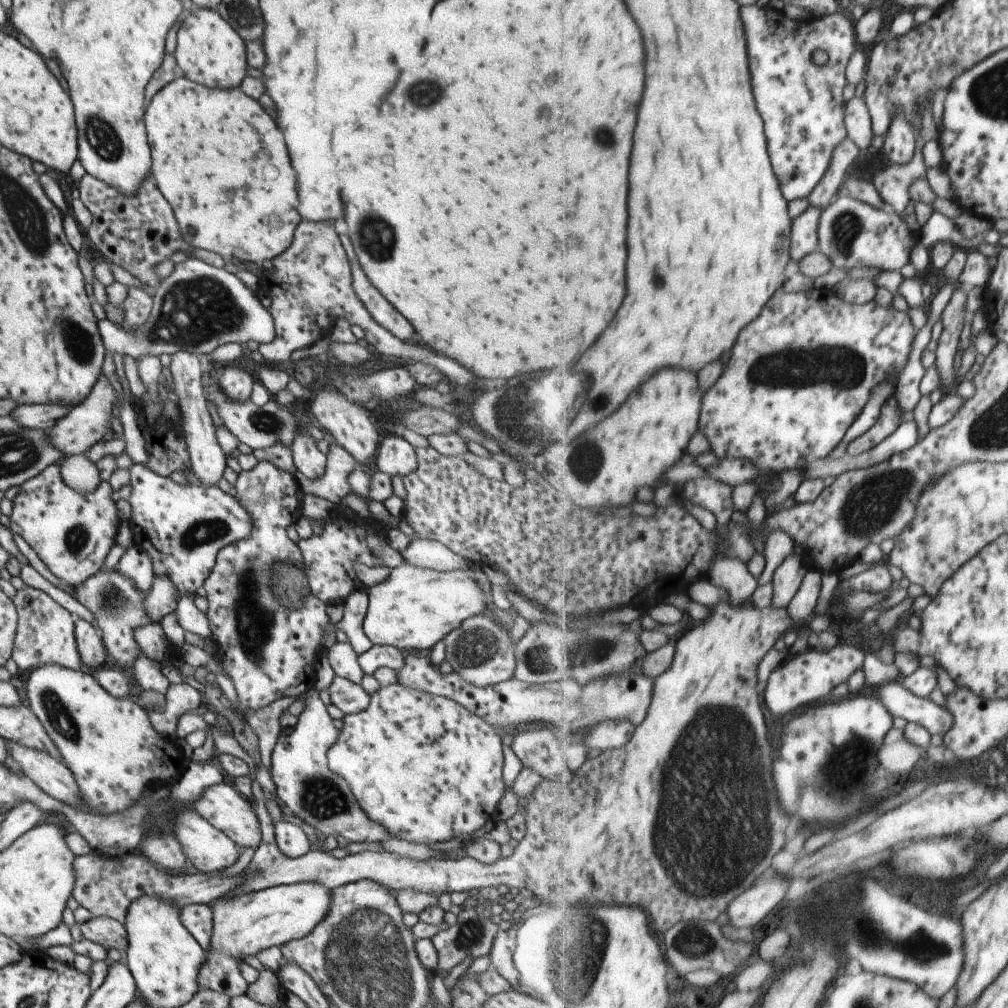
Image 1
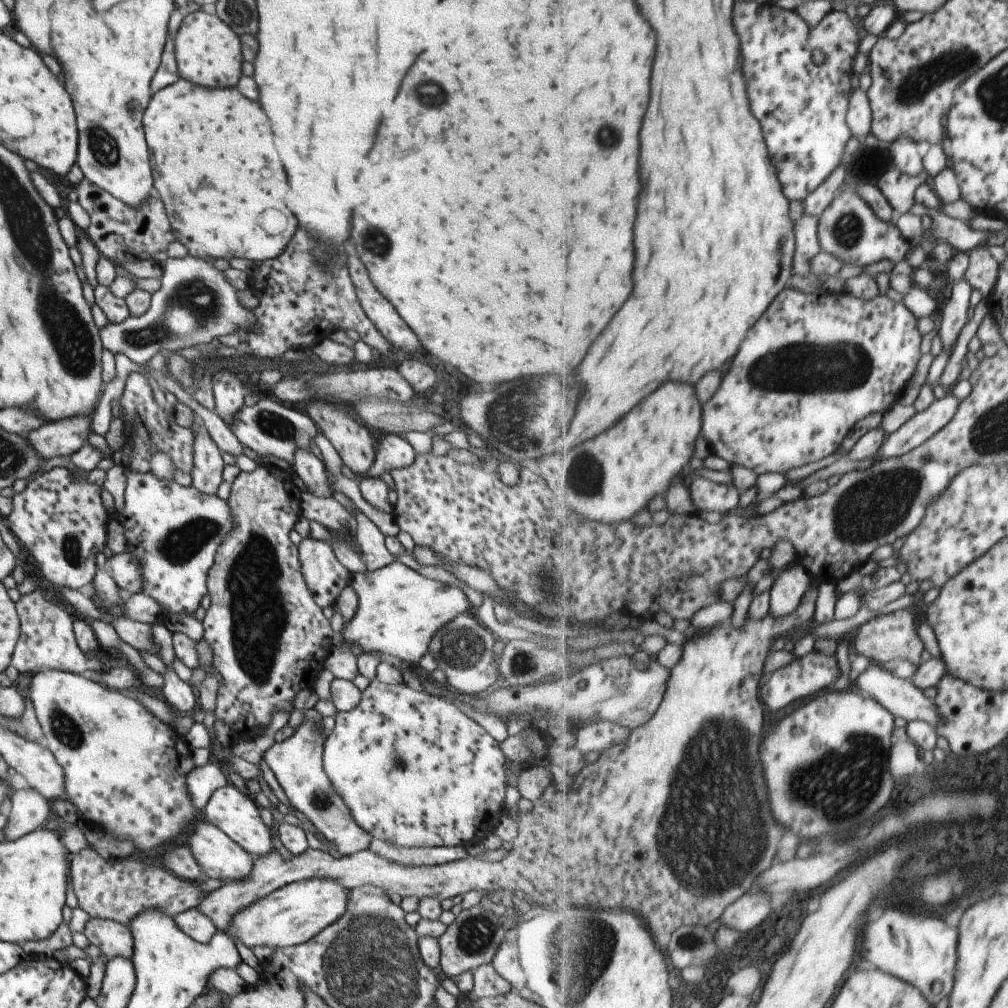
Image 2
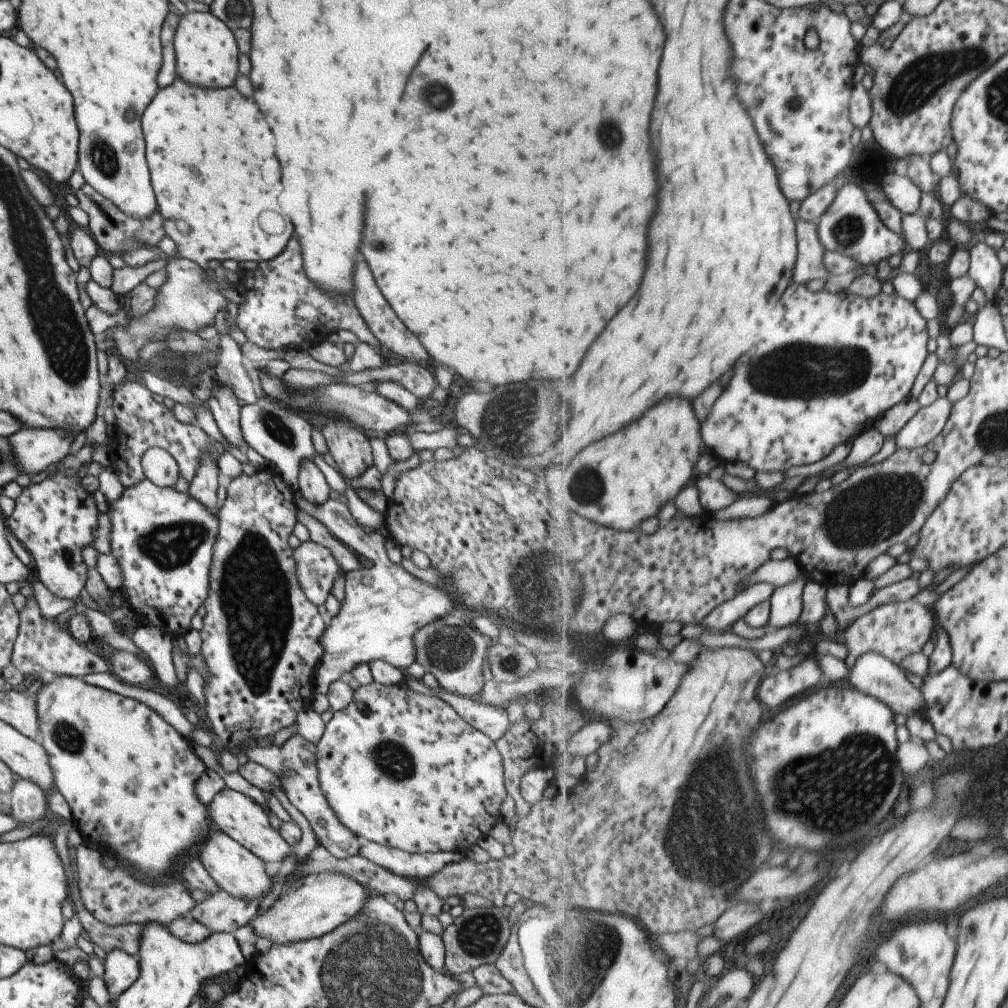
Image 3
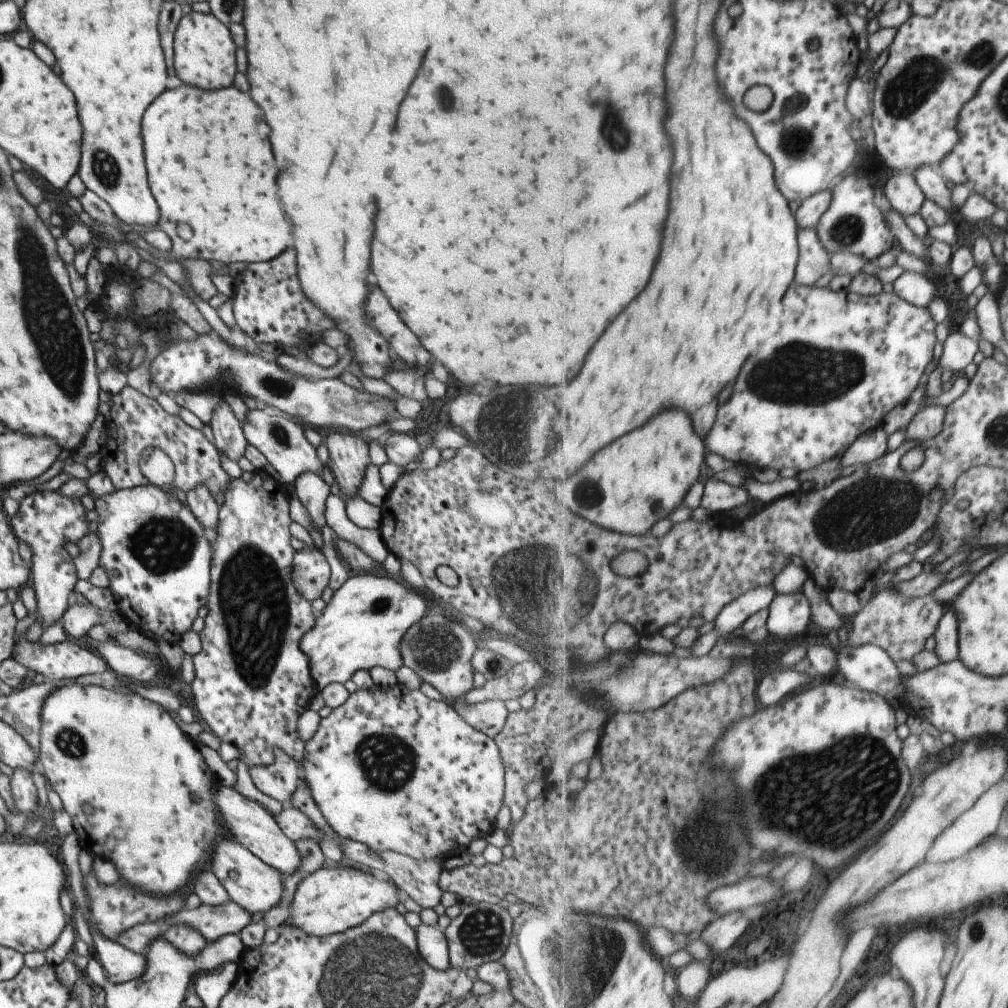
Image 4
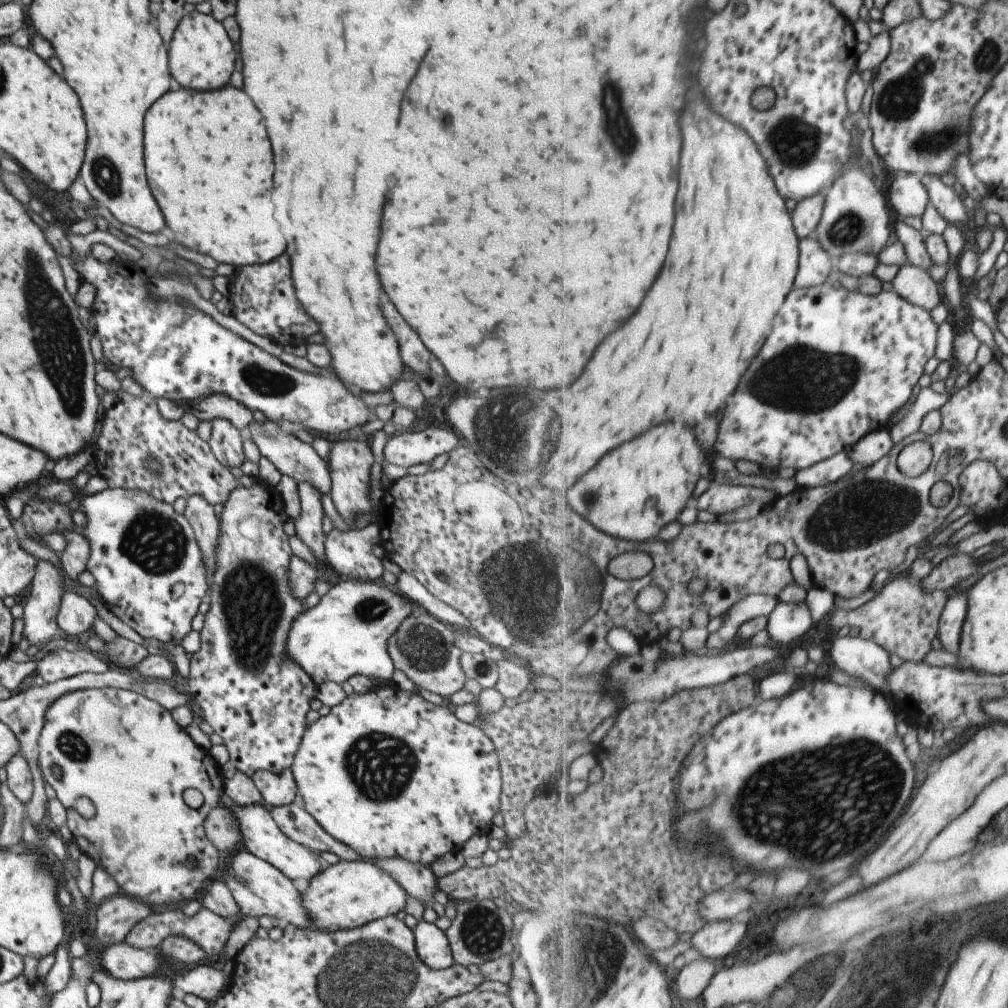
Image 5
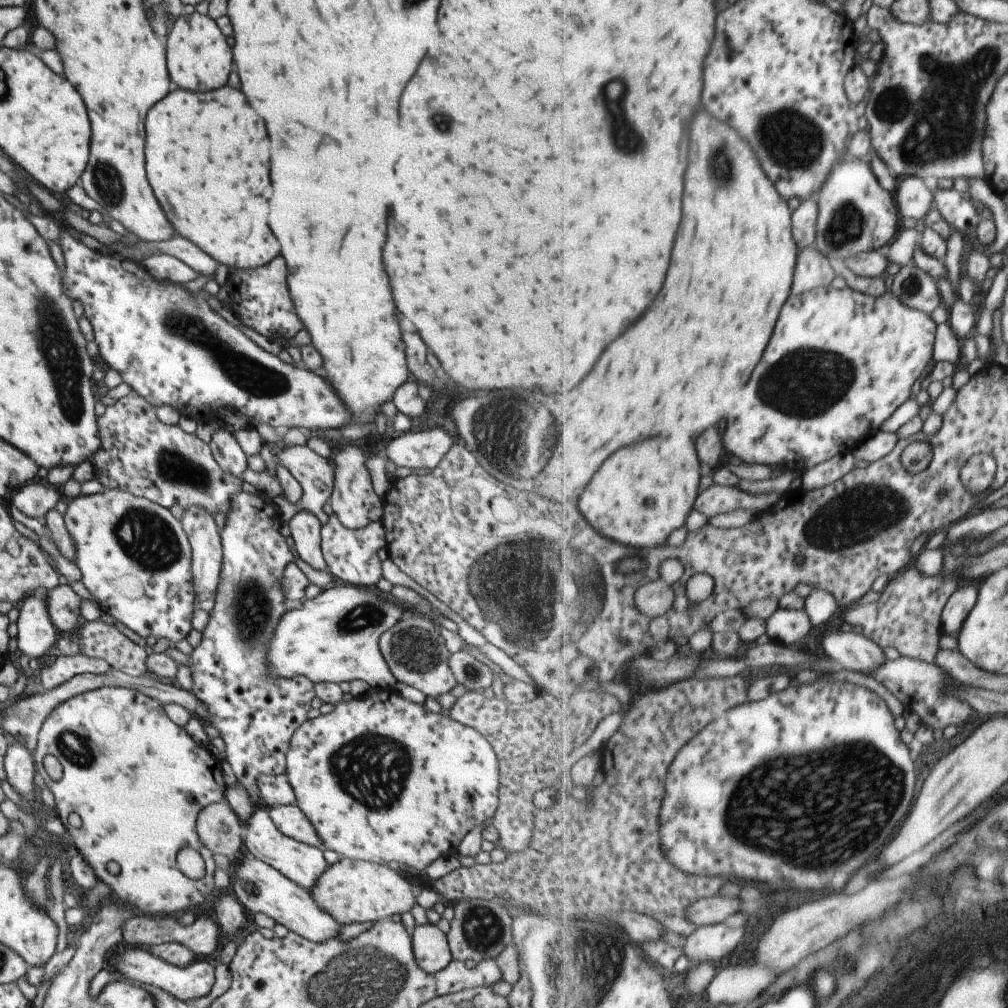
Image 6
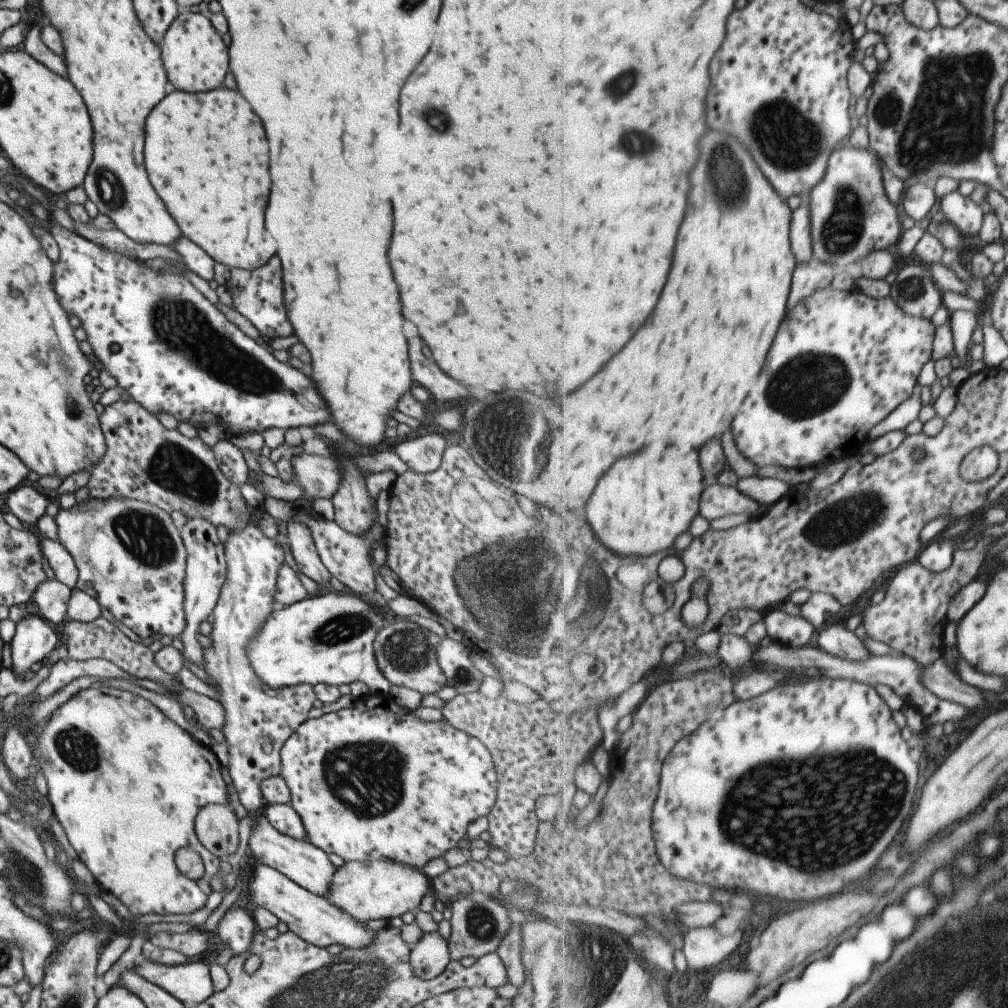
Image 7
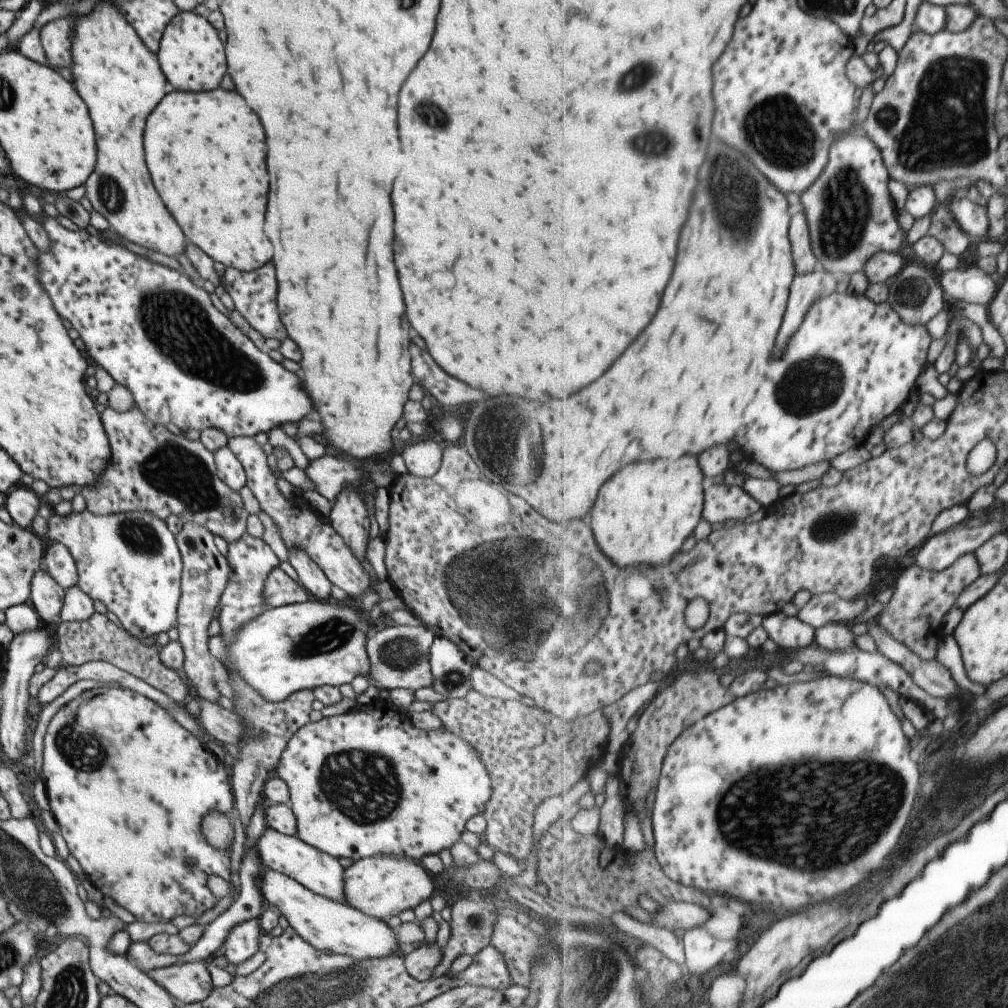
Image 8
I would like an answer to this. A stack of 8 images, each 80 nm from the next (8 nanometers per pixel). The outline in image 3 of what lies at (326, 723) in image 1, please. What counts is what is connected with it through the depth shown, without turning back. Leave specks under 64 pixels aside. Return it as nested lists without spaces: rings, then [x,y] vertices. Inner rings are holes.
[[[299,733],[289,737],[281,746],[265,745],[264,747],[245,748],[247,761],[253,761],[280,777],[285,796],[289,802],[305,817],[317,842],[335,858],[342,859],[357,855],[362,840],[340,823],[332,813],[318,781],[315,744],[305,740]]]

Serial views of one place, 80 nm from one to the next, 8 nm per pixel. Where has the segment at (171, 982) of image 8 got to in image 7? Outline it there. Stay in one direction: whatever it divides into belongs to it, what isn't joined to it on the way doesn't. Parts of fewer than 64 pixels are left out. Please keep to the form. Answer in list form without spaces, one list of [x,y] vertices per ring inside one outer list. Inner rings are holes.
[[[135,960],[134,972],[147,982],[159,986],[186,1006],[197,1005],[211,996],[212,984],[205,962],[187,962],[165,966],[151,960]]]

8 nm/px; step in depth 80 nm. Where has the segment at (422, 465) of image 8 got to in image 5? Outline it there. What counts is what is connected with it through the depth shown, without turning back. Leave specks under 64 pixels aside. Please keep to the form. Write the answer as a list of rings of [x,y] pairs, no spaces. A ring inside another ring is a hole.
[[[432,425],[419,432],[400,430],[387,439],[383,448],[384,463],[406,469],[421,463],[429,464],[433,458],[453,450],[459,443],[451,428]]]

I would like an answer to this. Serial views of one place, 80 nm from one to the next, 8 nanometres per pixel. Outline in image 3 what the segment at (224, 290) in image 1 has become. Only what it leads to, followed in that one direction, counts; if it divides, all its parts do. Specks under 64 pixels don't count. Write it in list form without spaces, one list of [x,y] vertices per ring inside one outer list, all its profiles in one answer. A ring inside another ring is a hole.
[[[169,257],[165,260],[166,262],[160,265],[165,271],[165,280],[156,290],[152,309],[138,317],[129,317],[127,326],[113,327],[106,332],[107,338],[113,340],[117,353],[125,360],[141,360],[139,348],[149,342],[164,340],[170,343],[167,338],[175,330],[197,334],[205,326],[213,325],[217,312],[227,312],[227,299],[221,294],[221,287],[217,282],[205,273],[206,267],[202,268],[196,262],[183,257]]]

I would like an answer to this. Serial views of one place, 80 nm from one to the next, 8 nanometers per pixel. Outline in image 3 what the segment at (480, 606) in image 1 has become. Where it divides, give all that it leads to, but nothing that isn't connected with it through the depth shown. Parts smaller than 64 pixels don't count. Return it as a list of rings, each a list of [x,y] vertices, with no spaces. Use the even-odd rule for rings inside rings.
[[[294,489],[293,493],[294,504],[299,511],[305,511],[325,526],[336,539],[344,541],[353,553],[357,552],[357,554],[361,554],[363,558],[367,558],[371,562],[371,566],[367,566],[367,568],[346,571],[342,574],[344,577],[344,599],[340,603],[338,614],[331,618],[329,626],[325,627],[323,634],[320,636],[322,657],[317,661],[314,670],[315,692],[325,695],[329,684],[339,679],[345,679],[354,666],[359,663],[369,664],[372,660],[382,660],[403,671],[414,662],[415,644],[413,644],[413,635],[416,631],[447,613],[453,612],[459,604],[454,601],[447,590],[429,585],[406,572],[401,565],[391,562],[387,558],[382,536],[377,530],[373,530],[372,534],[365,534],[357,525],[353,516],[349,514],[347,506],[339,500],[328,498],[321,504],[310,503],[299,490]]]

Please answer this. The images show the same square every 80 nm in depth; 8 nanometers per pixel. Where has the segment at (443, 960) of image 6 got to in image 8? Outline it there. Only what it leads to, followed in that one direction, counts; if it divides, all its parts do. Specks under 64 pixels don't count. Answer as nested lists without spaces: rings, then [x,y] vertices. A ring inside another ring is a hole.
[[[421,944],[419,948],[405,954],[403,958],[404,968],[414,980],[429,981],[433,968],[441,962],[441,950],[437,944]]]

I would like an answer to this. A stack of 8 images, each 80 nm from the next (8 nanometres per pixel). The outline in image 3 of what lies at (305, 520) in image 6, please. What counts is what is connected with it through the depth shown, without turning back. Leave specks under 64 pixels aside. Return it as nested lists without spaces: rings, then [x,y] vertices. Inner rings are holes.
[[[312,459],[302,460],[298,464],[296,489],[310,502],[321,504],[328,499],[329,486],[323,474]]]

